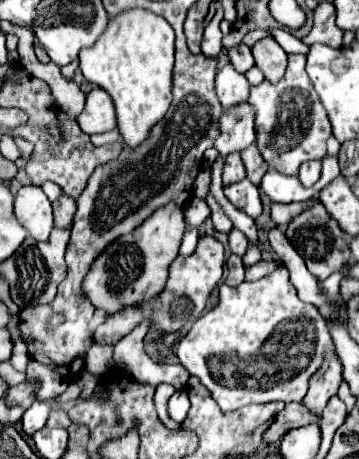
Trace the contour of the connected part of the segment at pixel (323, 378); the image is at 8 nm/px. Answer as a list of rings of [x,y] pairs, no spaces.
[[[328,354],[326,362],[322,364],[322,368],[310,378],[310,390],[304,398],[304,406],[314,414],[314,416],[322,416],[324,406],[328,404],[328,400],[338,392],[338,386],[342,382],[342,364],[334,354]]]

